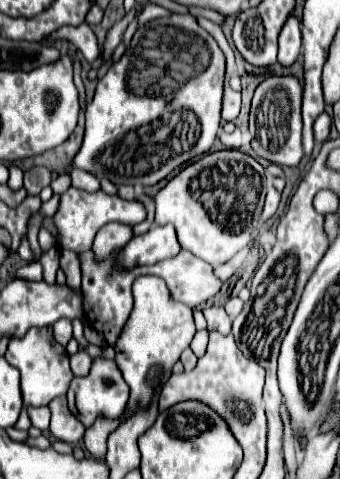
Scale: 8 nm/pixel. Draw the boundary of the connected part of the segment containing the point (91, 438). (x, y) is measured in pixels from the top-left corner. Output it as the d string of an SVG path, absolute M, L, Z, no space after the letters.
M120 416L120 418L114 420L114 422L106 422L106 418L98 418L98 422L92 424L92 426L86 430L86 434L84 434L84 446L86 446L86 450L88 450L94 458L98 458L98 460L104 458L104 454L106 454L106 438L108 438L108 434L120 424L122 418L124 418L124 416Z

